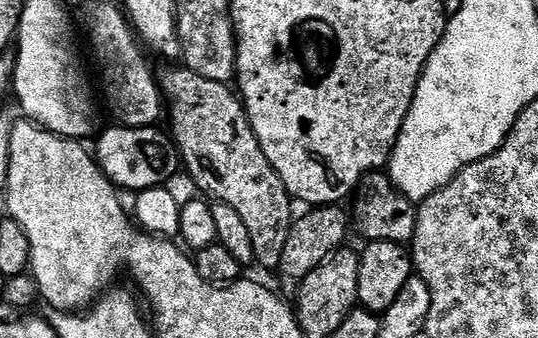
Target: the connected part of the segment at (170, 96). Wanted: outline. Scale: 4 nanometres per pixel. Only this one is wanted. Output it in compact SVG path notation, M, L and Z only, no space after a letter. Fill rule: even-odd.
M185 67L170 69L161 74L160 88L168 106L169 132L178 147L181 164L190 172L199 194L213 199L219 205L232 207L232 211L240 214L244 224L248 226L248 235L252 235L252 251L255 262L270 271L277 270L284 255L284 243L288 243L288 231L295 220L296 213L290 210L292 198L284 187L278 172L268 163L256 135L252 131L250 121L246 117L246 107L236 96L229 84L212 79L204 79L204 75L196 75L196 71Z

